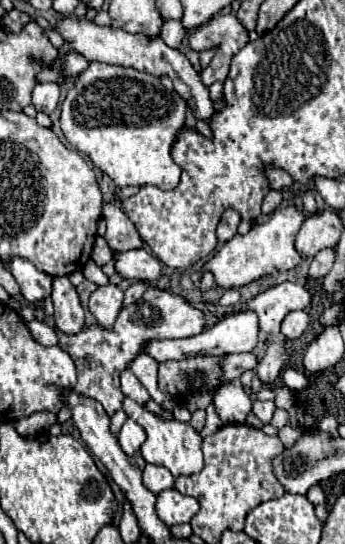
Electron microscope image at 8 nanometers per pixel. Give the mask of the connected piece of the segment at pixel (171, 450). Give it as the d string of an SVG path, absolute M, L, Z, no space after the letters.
M124 398L124 412L136 420L144 430L146 430L146 442L142 444L140 452L142 452L142 458L148 462L148 464L156 464L156 466L164 466L172 472L172 476L182 476L182 474L196 474L204 468L204 462L202 462L202 450L200 450L200 444L202 444L202 438L200 434L190 426L190 424L184 424L184 422L178 422L178 420L162 420L160 416L148 412L144 406L136 404L134 400L130 398Z

